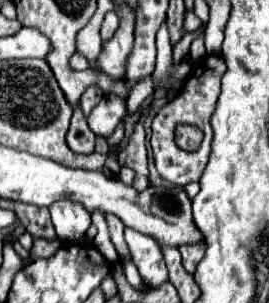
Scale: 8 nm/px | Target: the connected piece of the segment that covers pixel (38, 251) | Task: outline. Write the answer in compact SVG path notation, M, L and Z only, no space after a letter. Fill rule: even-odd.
M56 237L51 240L45 238L37 238L34 240L33 246L30 250L30 259L24 259L24 267L29 265L32 261L39 258L49 258L52 256L59 248L61 248L63 243Z

